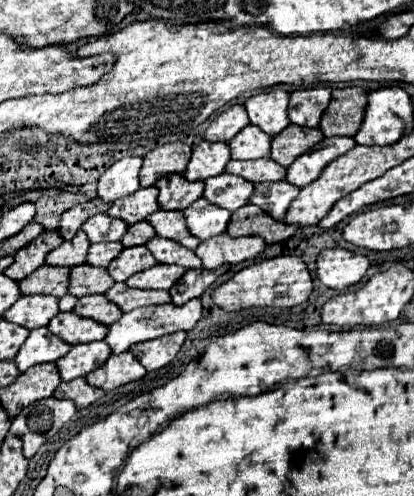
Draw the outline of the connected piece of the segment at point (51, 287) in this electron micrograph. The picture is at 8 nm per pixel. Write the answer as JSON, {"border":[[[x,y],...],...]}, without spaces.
{"border":[[[39,266],[33,274],[19,282],[23,294],[51,294],[51,296],[65,296],[69,288],[69,272],[67,266]]]}

